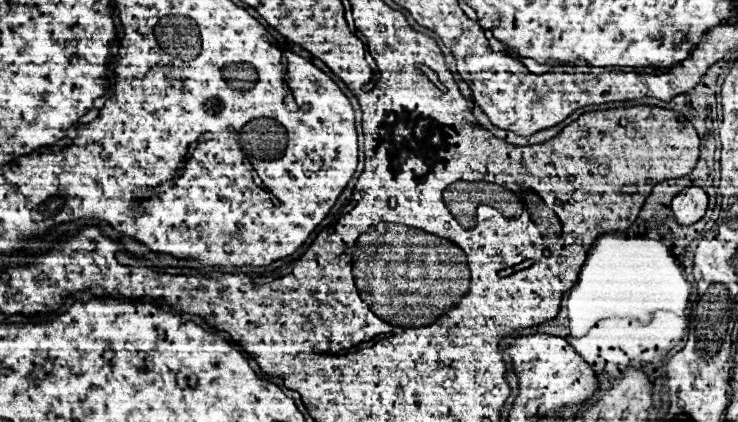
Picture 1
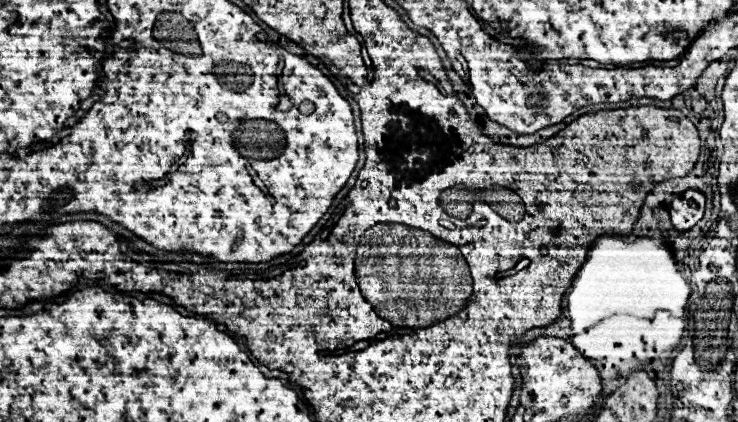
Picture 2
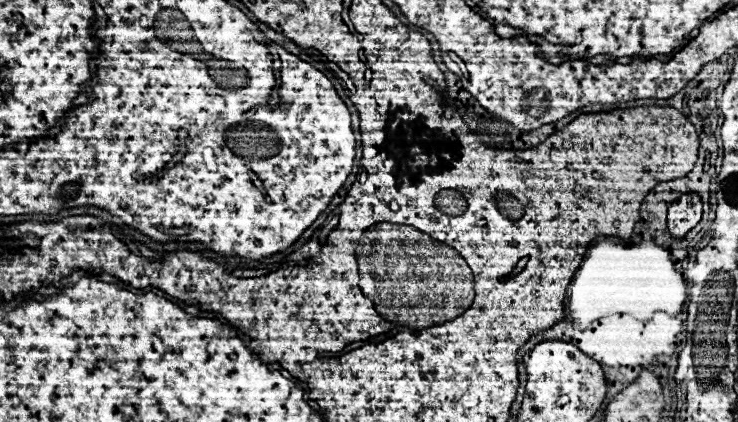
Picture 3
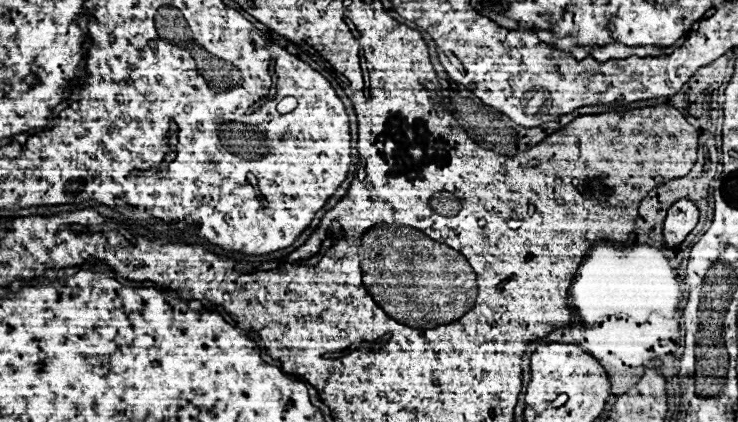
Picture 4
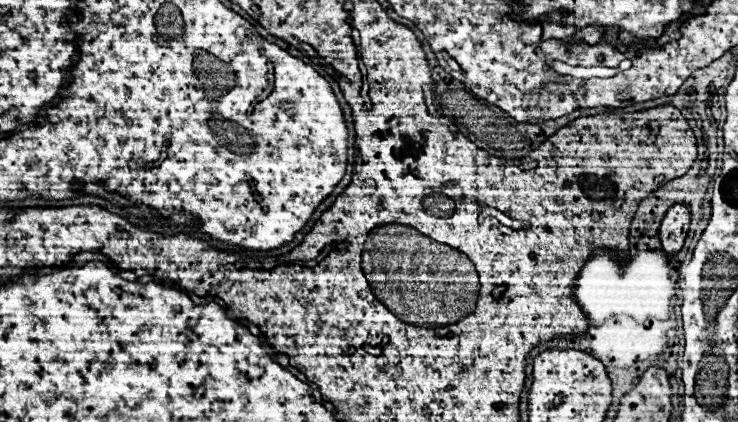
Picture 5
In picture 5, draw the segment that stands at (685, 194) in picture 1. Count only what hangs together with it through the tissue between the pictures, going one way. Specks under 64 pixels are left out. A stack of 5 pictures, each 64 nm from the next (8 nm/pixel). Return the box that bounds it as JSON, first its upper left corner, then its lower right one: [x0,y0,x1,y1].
[660,204,690,254]

